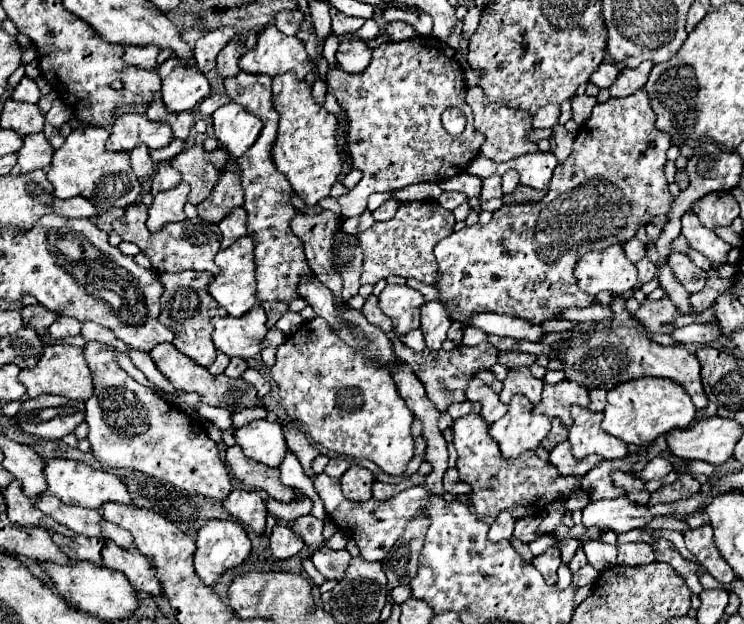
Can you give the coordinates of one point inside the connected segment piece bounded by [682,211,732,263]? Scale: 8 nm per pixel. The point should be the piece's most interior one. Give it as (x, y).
(704, 240)

